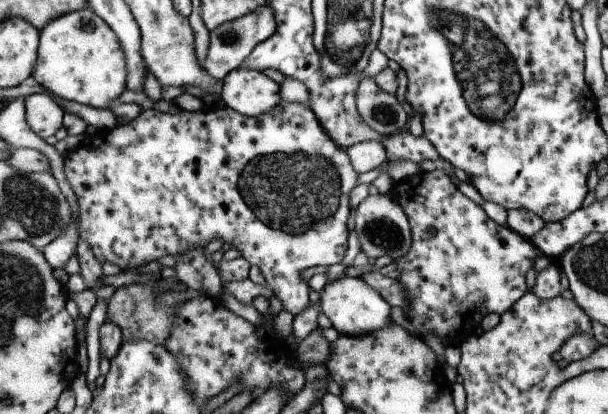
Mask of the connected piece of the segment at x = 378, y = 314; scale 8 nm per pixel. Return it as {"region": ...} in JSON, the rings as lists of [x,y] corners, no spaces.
{"region":[[[344,277],[336,282],[329,282],[319,295],[322,312],[339,334],[358,338],[382,330],[394,322],[390,302],[386,302],[378,290],[374,290],[360,277]]]}

